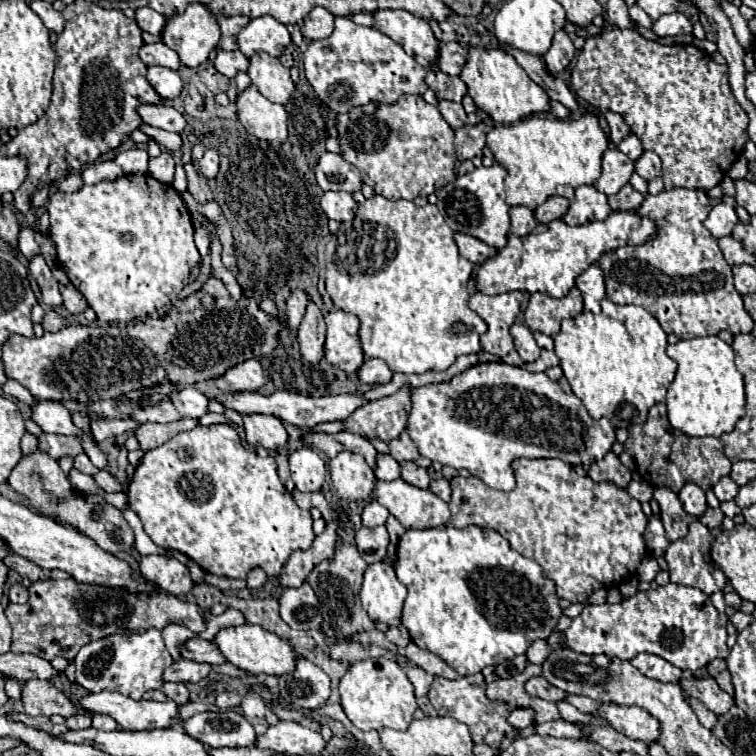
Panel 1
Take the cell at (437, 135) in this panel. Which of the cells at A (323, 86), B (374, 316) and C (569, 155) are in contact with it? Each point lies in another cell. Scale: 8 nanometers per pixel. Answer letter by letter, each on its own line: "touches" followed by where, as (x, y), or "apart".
A: touches (381, 102)
B: touches (391, 199)
C: apart

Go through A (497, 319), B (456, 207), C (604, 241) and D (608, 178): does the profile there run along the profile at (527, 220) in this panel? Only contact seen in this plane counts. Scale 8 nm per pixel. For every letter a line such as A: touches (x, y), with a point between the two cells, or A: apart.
A: apart
B: touches (510, 219)
C: touches (523, 236)
D: apart

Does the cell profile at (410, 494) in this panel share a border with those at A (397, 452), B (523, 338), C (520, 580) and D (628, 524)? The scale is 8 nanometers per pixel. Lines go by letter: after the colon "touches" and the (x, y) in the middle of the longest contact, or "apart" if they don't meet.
A: apart
B: apart
C: touches (428, 528)
D: touches (450, 512)

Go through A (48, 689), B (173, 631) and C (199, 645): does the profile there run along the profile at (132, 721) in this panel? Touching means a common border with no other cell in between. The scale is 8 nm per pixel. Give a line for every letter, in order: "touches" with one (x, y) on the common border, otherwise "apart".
A: touches (81, 707)
B: apart
C: apart

